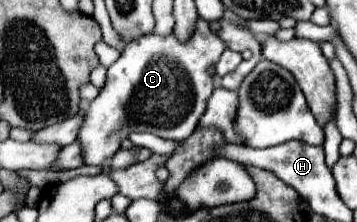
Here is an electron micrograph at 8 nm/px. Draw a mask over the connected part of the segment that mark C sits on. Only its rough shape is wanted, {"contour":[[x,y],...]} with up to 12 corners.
{"contour":[[147,34],[107,70],[77,138],[103,164],[133,132],[187,140],[225,44]]}

